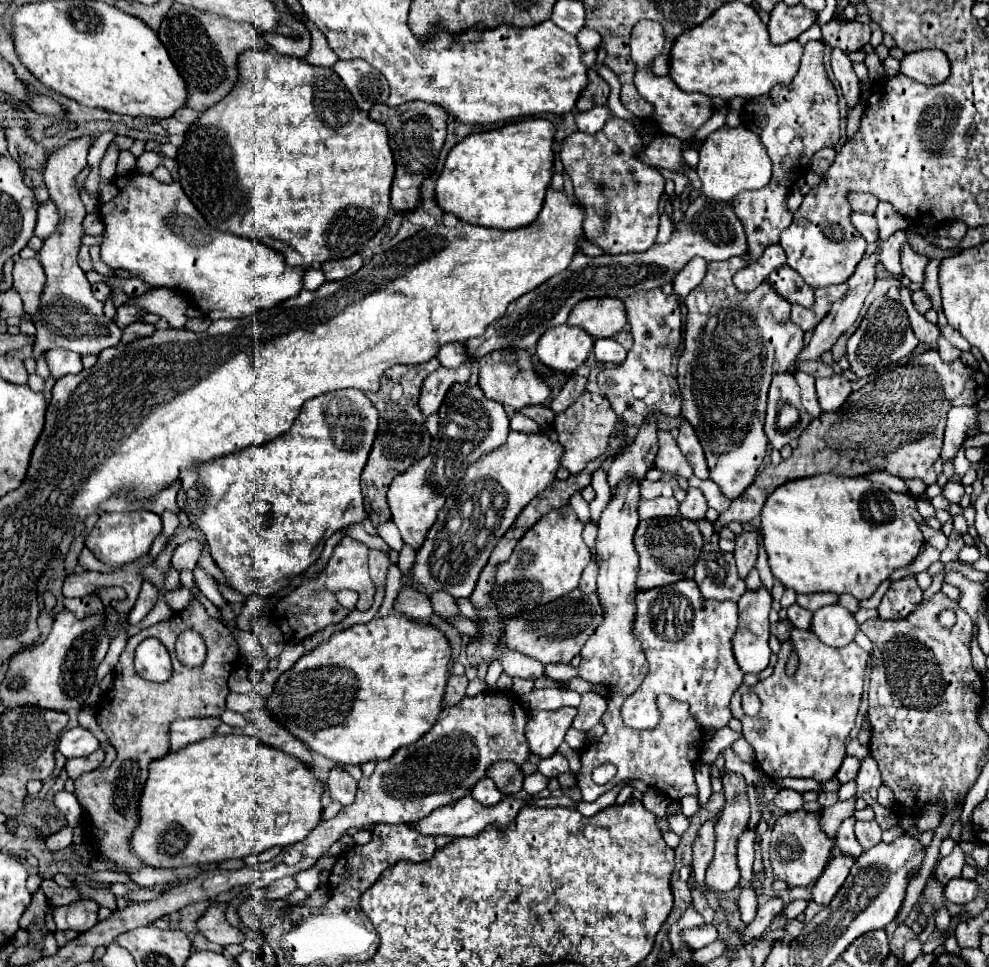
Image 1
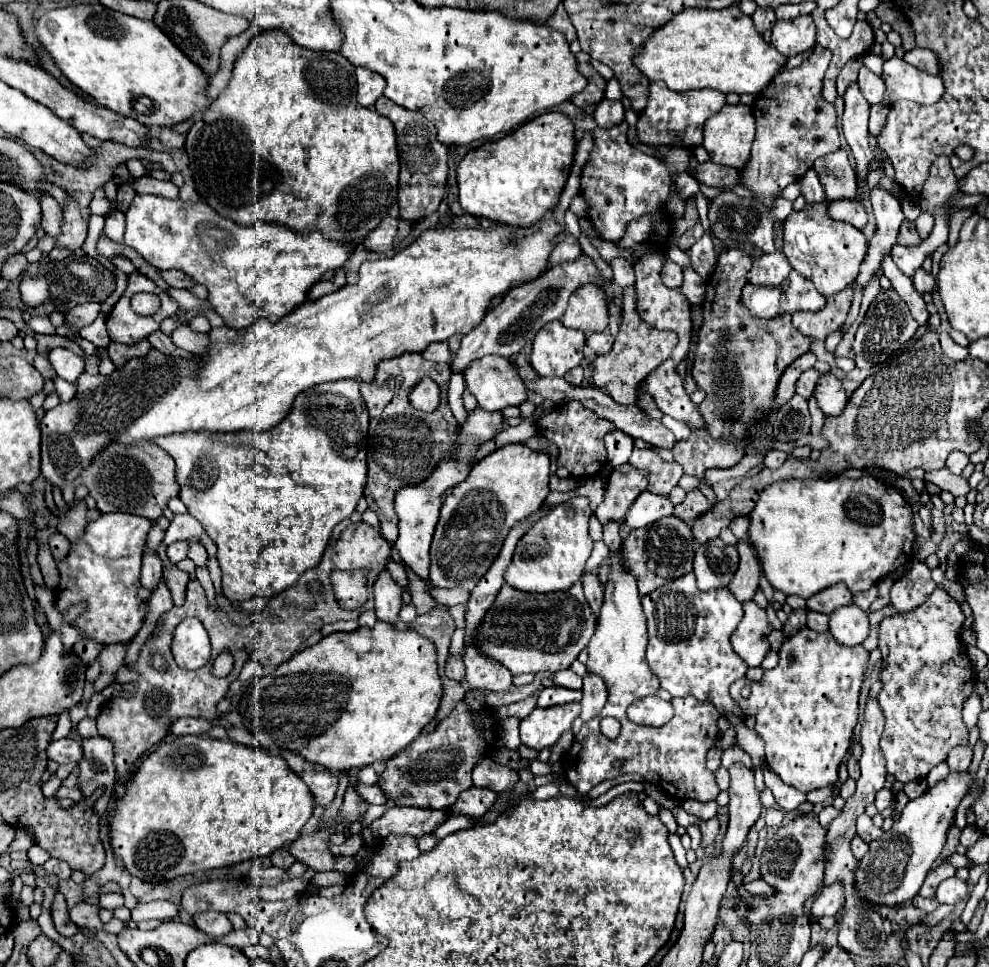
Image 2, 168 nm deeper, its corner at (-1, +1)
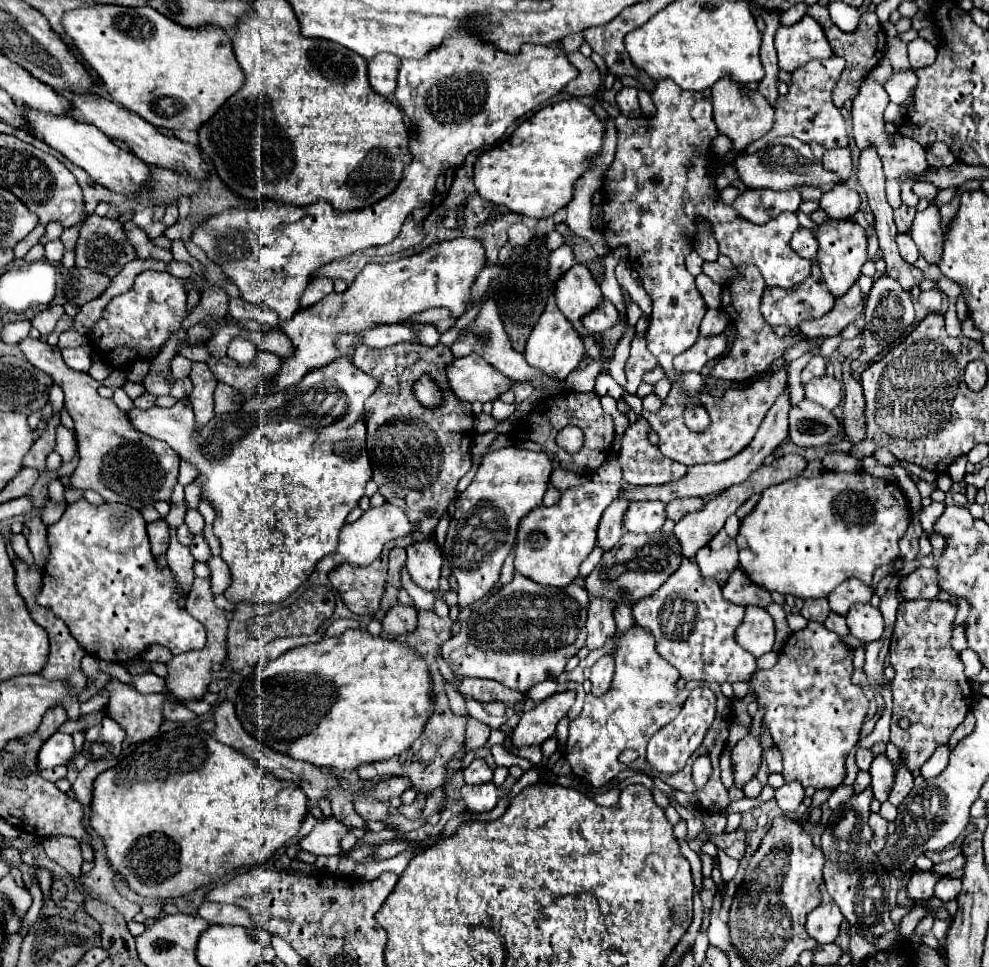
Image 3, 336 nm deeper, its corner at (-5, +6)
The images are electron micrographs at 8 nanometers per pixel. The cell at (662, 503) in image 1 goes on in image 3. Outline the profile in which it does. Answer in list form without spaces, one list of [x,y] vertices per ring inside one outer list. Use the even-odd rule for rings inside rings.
[[[633,502],[623,516],[623,528],[635,534],[657,532],[665,524],[663,502]]]

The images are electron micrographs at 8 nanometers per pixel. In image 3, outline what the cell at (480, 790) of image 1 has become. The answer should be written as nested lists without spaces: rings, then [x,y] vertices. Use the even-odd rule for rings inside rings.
[[[485,782],[479,786],[463,786],[461,788],[461,798],[465,802],[465,806],[471,812],[491,812],[497,806],[499,800],[499,792],[497,786],[493,782]]]

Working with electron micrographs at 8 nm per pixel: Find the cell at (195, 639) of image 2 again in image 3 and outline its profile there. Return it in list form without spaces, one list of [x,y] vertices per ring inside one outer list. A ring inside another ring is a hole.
[[[79,498],[77,502],[67,504],[59,522],[47,528],[49,556],[43,566],[43,588],[37,594],[37,604],[51,608],[53,614],[67,624],[81,648],[105,662],[127,664],[153,644],[169,648],[173,656],[205,646],[205,628],[179,606],[181,594],[177,580],[168,566],[161,568],[153,558],[145,526],[147,522],[143,520],[141,512],[131,506],[95,506],[85,498]]]

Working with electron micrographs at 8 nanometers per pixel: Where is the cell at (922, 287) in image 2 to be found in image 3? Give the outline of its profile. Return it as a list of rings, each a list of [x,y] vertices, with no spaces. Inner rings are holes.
[[[931,202],[923,212],[917,212],[913,220],[913,240],[919,246],[919,252],[925,256],[927,262],[939,264],[941,246],[943,246],[943,232],[941,232],[941,214],[939,206]]]

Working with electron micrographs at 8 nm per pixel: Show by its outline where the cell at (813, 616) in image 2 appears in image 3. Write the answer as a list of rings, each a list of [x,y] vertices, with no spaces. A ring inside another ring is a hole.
[[[831,612],[831,614],[827,616],[825,626],[827,626],[829,630],[833,630],[835,634],[839,634],[839,636],[847,636],[847,634],[849,634],[849,628],[847,628],[847,622],[845,622],[845,616],[839,616],[839,614],[835,614],[835,612]]]

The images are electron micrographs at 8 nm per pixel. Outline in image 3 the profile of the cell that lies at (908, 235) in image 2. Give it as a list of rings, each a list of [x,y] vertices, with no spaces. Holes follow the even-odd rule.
[[[901,204],[901,206],[895,210],[895,224],[897,224],[897,230],[899,230],[899,232],[907,232],[907,230],[911,228],[911,224],[913,224],[915,214],[917,214],[915,208]]]

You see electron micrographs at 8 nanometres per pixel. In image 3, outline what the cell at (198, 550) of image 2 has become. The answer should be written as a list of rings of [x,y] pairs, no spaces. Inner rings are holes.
[[[187,510],[187,514],[185,514],[185,524],[189,526],[189,530],[191,530],[193,534],[199,534],[199,532],[203,532],[205,520],[203,520],[203,516],[201,516],[199,510]]]

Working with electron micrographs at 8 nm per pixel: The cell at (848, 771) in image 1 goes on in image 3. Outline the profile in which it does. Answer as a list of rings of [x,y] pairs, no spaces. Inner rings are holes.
[[[859,748],[859,750],[857,750],[857,756],[855,756],[855,760],[857,760],[857,766],[859,766],[859,770],[869,770],[869,766],[871,766],[873,758],[875,758],[875,754],[873,754],[871,750]]]

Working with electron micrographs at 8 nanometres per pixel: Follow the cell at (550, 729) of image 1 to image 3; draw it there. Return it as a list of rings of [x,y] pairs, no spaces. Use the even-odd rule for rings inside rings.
[[[561,690],[545,698],[543,702],[535,704],[533,708],[527,708],[513,730],[511,742],[515,746],[543,744],[547,738],[555,734],[557,722],[567,716],[573,702],[575,702],[575,692]]]

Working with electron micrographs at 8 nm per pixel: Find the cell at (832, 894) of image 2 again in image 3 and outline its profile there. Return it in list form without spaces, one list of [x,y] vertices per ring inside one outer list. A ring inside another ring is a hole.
[[[829,902],[829,904],[821,904],[813,912],[809,912],[805,930],[819,944],[827,944],[827,942],[835,942],[835,938],[839,936],[841,922],[843,922],[841,910],[833,902]]]

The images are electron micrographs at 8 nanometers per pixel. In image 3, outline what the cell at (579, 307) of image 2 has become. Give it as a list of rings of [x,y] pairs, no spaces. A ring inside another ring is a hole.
[[[575,264],[573,268],[569,268],[569,270],[555,282],[555,300],[557,300],[557,308],[565,314],[567,320],[579,320],[579,318],[583,318],[589,310],[593,310],[593,306],[597,306],[597,302],[601,302],[601,288],[599,288],[599,284],[591,278],[591,272],[587,270],[587,266]]]

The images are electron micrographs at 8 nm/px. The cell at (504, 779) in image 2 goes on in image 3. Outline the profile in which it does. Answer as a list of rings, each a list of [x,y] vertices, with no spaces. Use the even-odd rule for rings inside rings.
[[[475,758],[465,770],[463,770],[463,780],[465,784],[485,784],[491,782],[493,778],[493,770],[487,766],[485,760]]]

